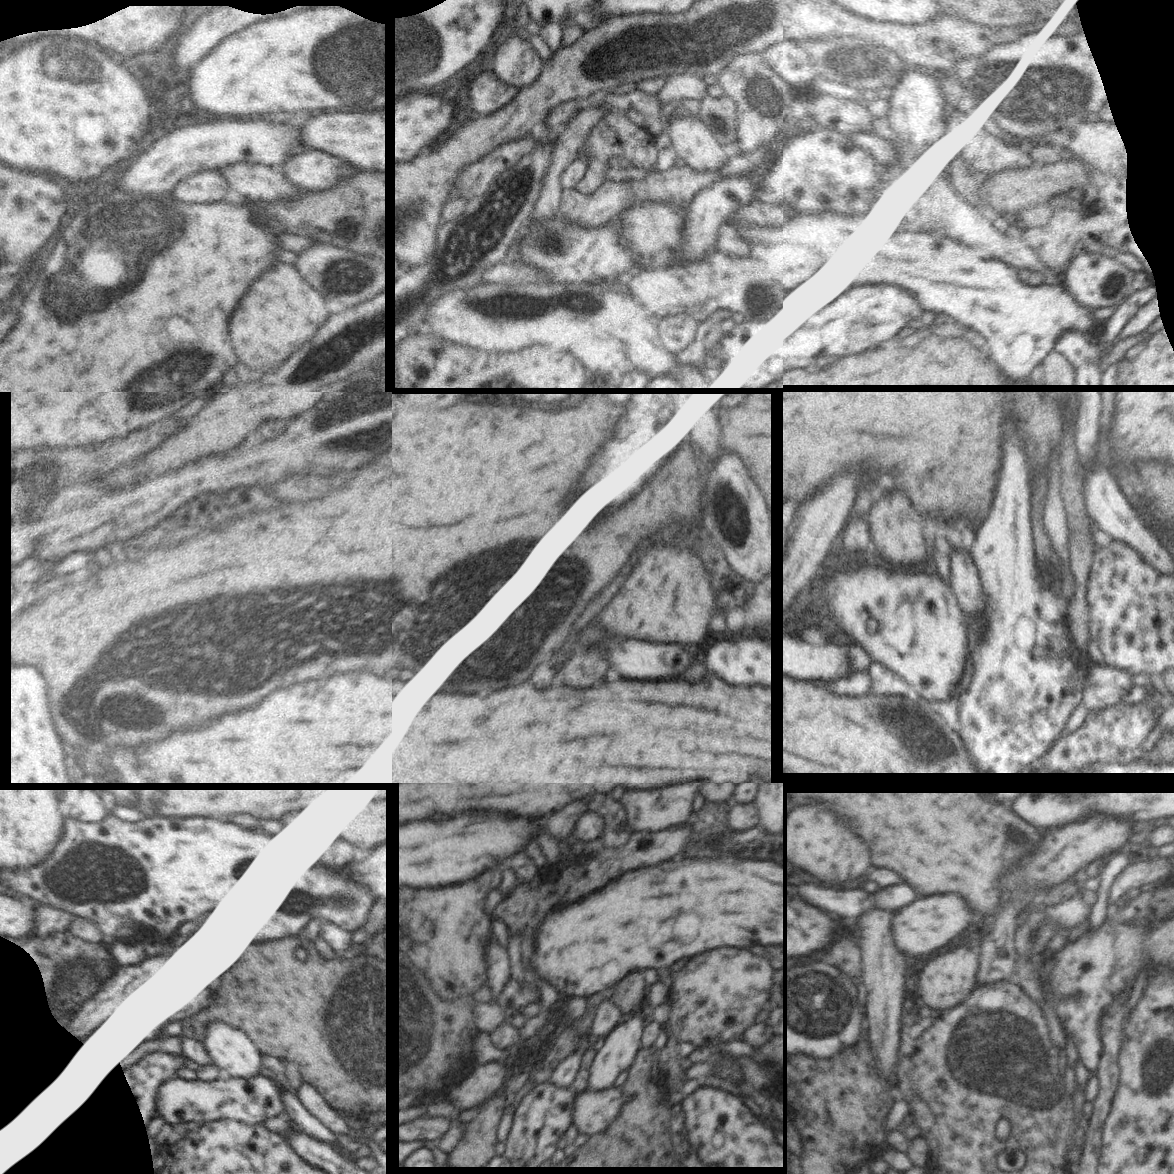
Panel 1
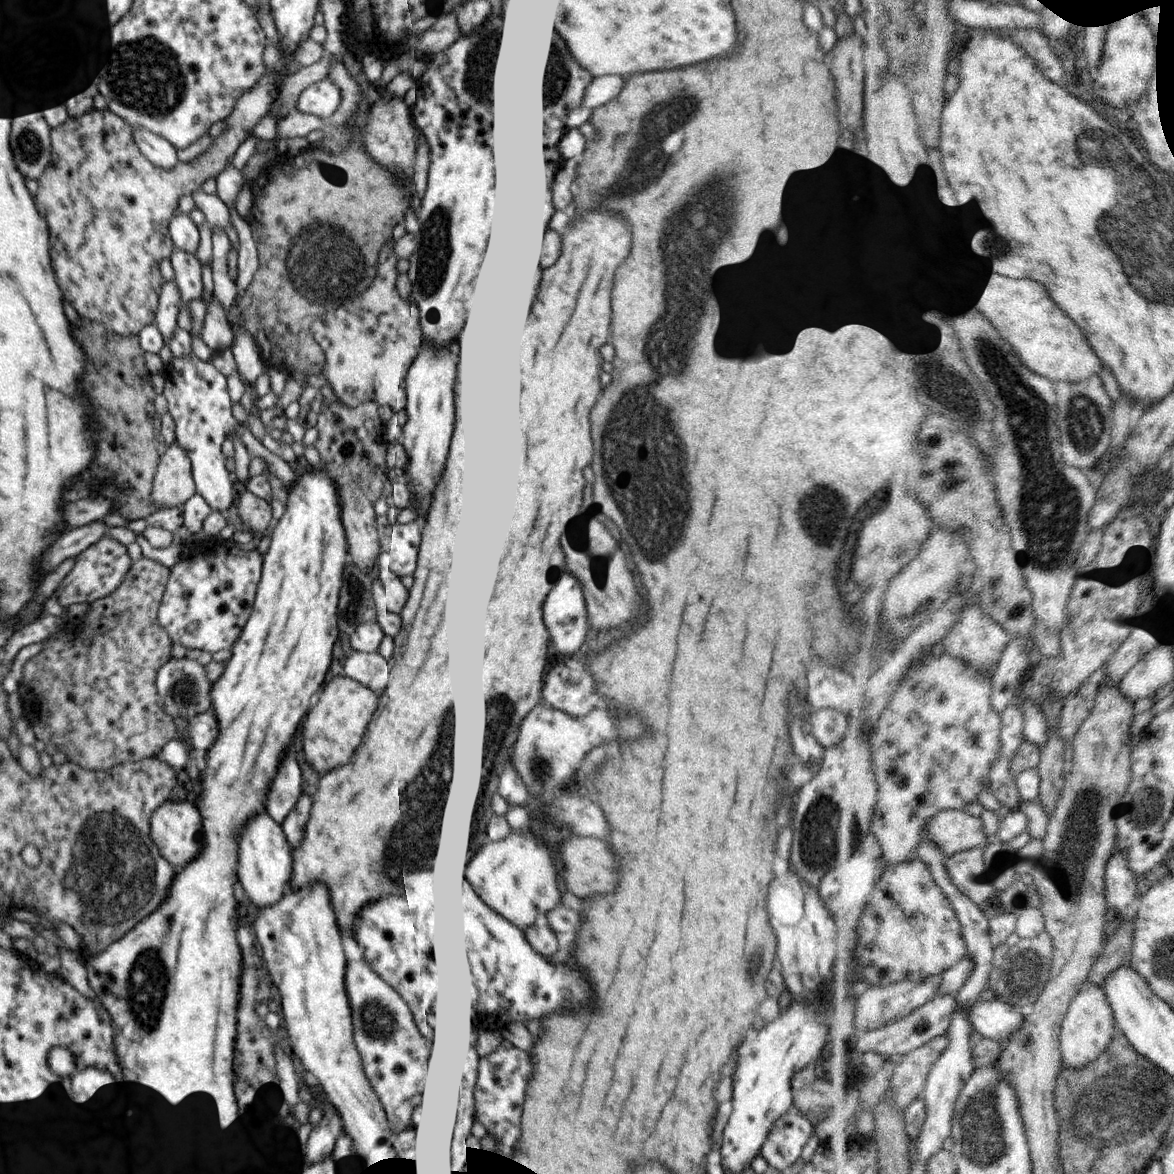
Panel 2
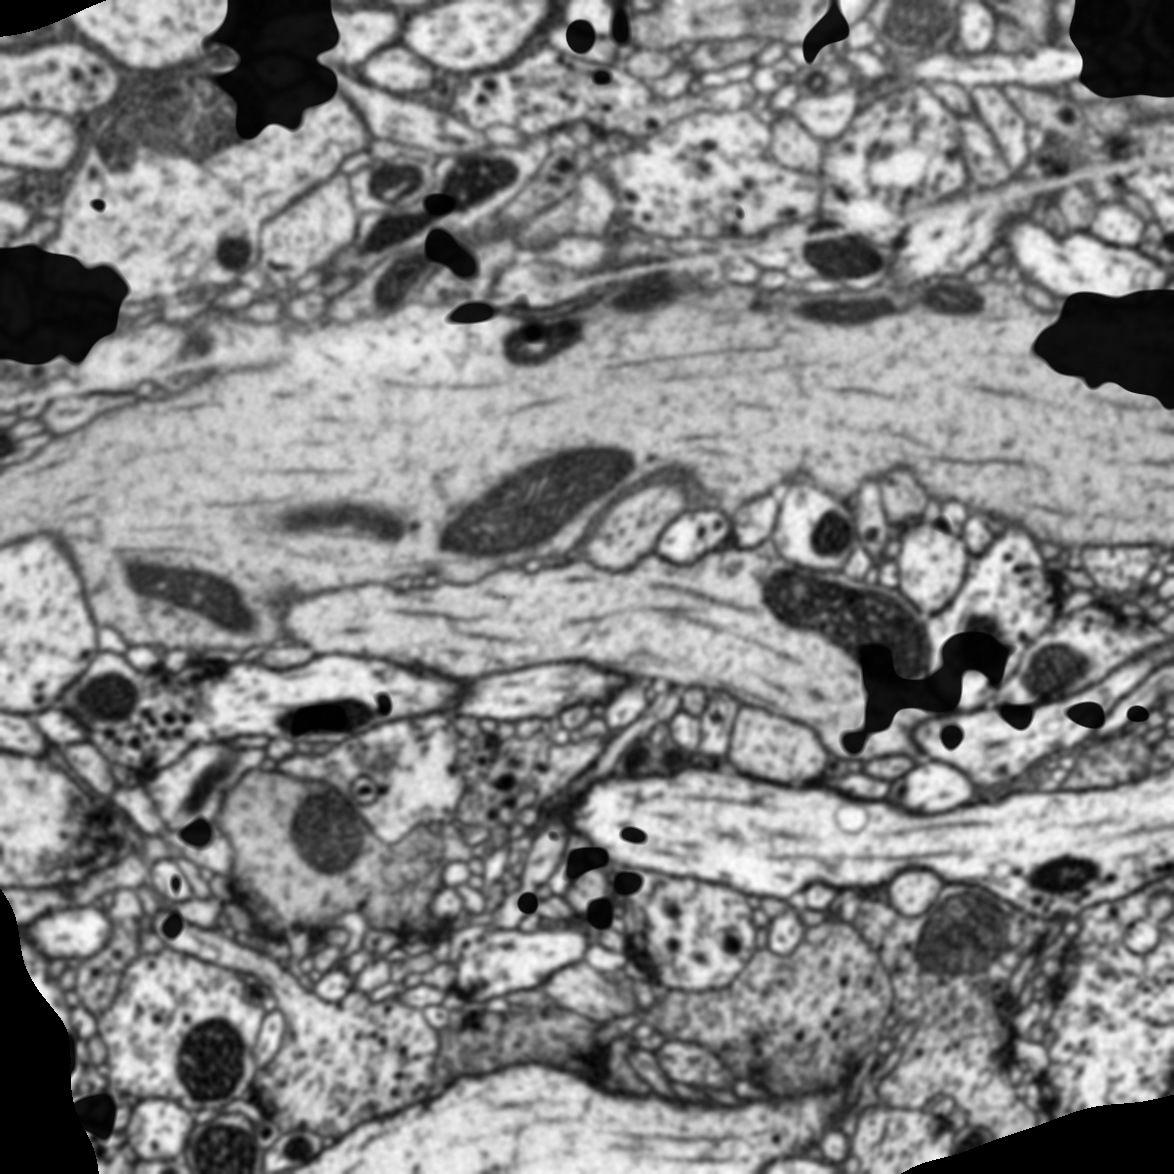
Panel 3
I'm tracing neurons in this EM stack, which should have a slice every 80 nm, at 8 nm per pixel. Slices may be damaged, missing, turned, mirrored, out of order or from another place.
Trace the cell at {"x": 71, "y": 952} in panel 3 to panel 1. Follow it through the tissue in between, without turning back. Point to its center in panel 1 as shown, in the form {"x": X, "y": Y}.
{"x": 253, "y": 1100}

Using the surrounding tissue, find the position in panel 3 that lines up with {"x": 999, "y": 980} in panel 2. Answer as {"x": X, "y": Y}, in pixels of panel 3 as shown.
{"x": 931, "y": 44}

